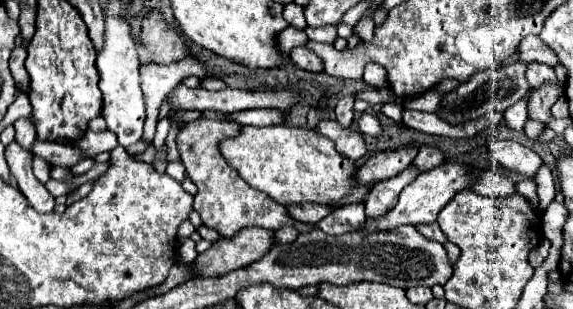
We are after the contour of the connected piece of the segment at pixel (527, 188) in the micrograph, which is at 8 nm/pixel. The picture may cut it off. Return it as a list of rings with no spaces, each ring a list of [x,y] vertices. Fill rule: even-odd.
[[[526,179],[515,185],[515,190],[517,193],[529,198],[531,200],[531,205],[535,211],[539,211],[538,204],[539,198],[536,192],[536,184],[533,180]]]

